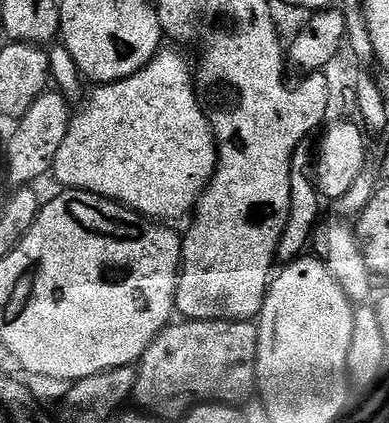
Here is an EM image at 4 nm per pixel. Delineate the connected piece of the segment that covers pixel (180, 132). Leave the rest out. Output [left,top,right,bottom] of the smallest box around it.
[52,49,218,221]

